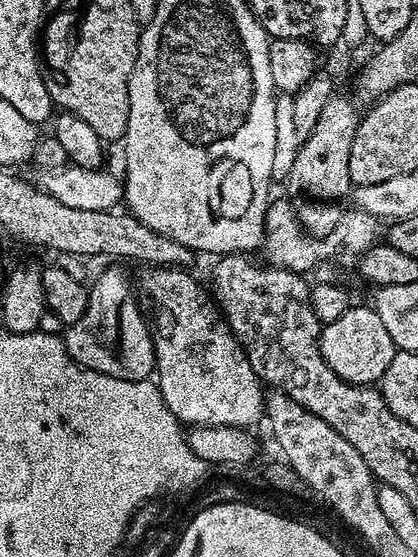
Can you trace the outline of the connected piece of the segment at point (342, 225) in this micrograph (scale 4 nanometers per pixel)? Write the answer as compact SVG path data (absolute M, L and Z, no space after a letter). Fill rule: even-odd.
M274 198L271 199L270 206L266 209L266 234L262 238L260 252L266 255L267 265L287 268L289 272L310 274L319 264L334 258L337 252L350 251L361 254L373 248L380 240L378 228L380 228L380 221L372 214L346 210L343 211L340 222L336 222L336 226L327 236L312 236L303 228L302 221L289 199Z

